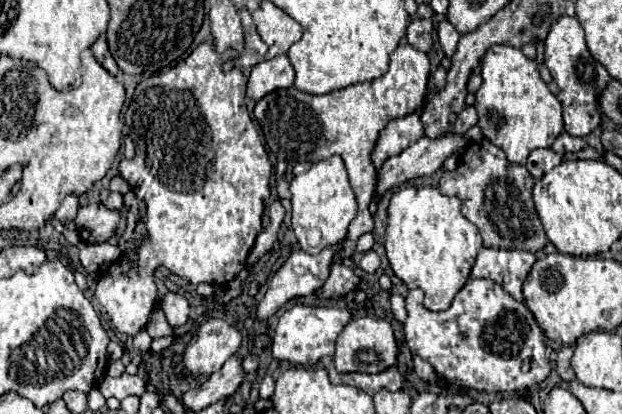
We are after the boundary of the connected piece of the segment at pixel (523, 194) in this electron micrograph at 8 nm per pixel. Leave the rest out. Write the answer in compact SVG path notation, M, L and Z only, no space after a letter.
M487 139L471 141L463 151L455 171L445 171L439 189L445 195L455 195L463 201L463 215L481 231L485 247L539 251L547 243L547 235L535 213L531 199L535 179L523 165L507 161L505 153Z

